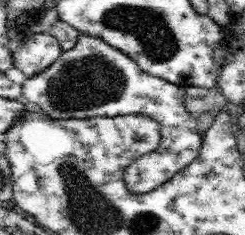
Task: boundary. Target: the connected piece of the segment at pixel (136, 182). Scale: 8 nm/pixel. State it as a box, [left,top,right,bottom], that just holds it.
[22,33,203,193]

